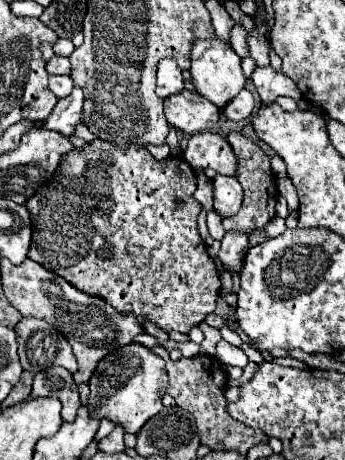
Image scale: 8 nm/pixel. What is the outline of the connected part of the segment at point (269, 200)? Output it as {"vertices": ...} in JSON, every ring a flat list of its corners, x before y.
{"vertices":[[231,132,227,136,227,142,231,144,231,148,235,152,235,158,237,158,237,164,239,164,237,178,239,178,239,184,243,186,245,198,243,198,241,210,235,216,223,220,223,228,225,230,239,230,239,232,249,234,255,228,263,228,275,216,275,204,277,204,277,194,279,194,277,184,275,184,275,174,271,170,269,156,255,142,245,138,241,132]]}

